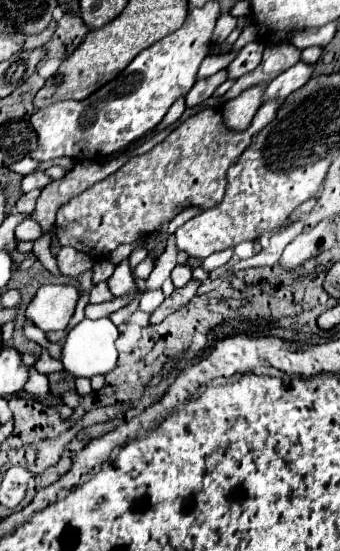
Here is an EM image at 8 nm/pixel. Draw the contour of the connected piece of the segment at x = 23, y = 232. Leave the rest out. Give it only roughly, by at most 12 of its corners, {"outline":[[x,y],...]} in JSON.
{"outline":[[24,219],[16,227],[22,241],[38,241],[42,229],[36,221]]}

